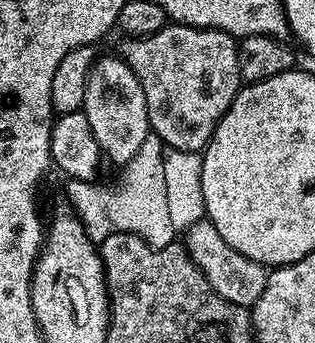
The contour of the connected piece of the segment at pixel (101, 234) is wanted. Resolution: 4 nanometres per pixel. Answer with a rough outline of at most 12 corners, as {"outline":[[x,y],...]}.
{"outline":[[152,132],[119,190],[66,181],[90,241],[133,233],[174,243],[163,154]]}

